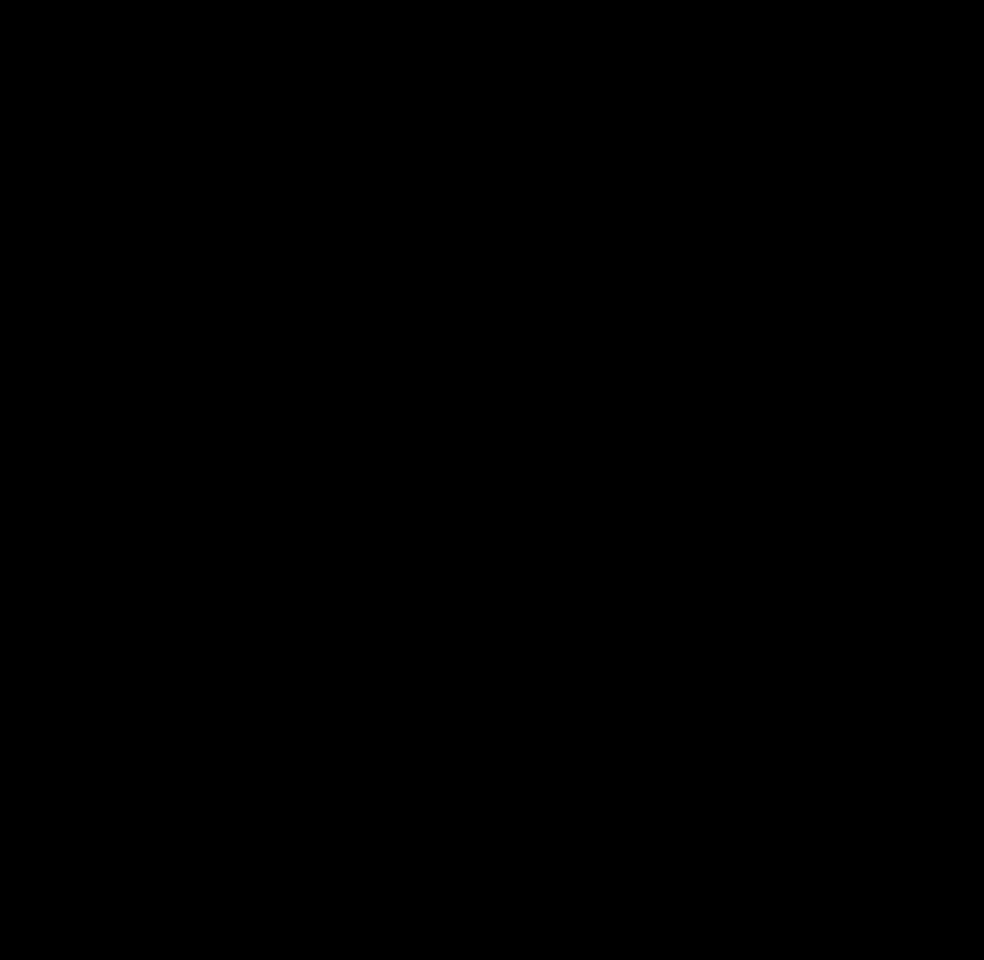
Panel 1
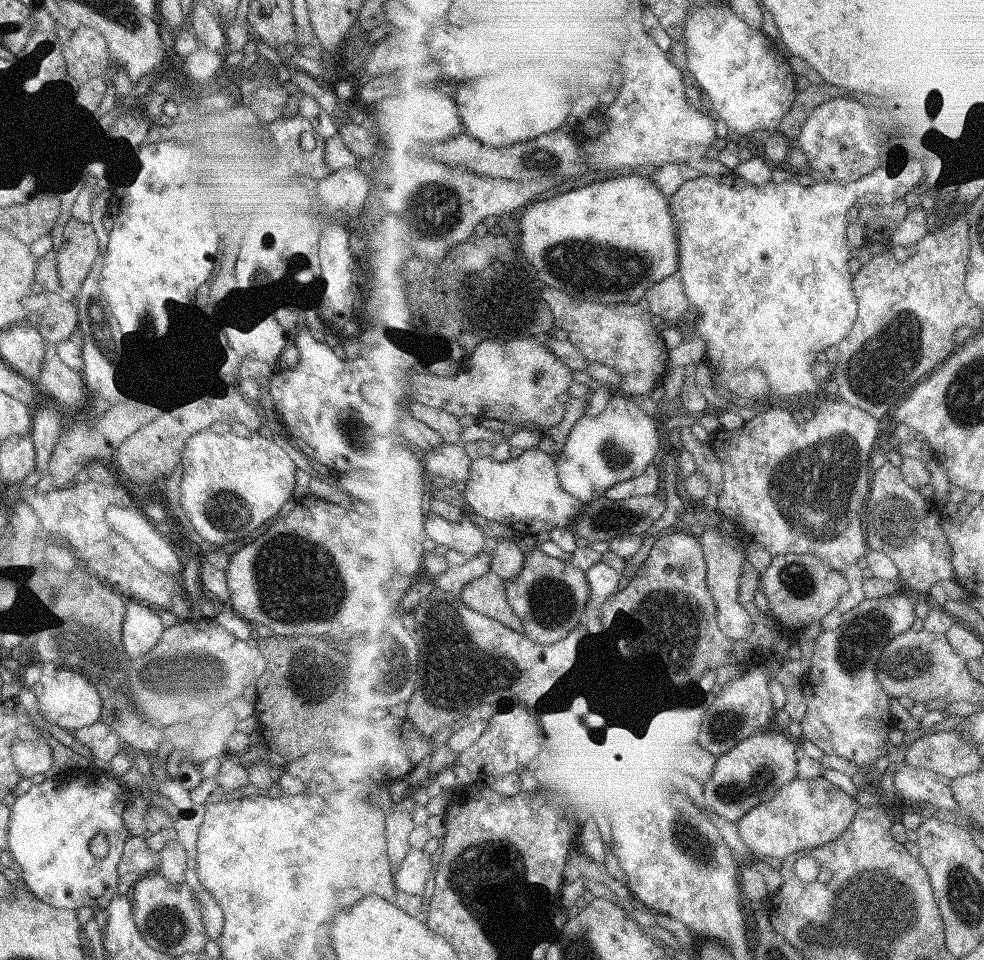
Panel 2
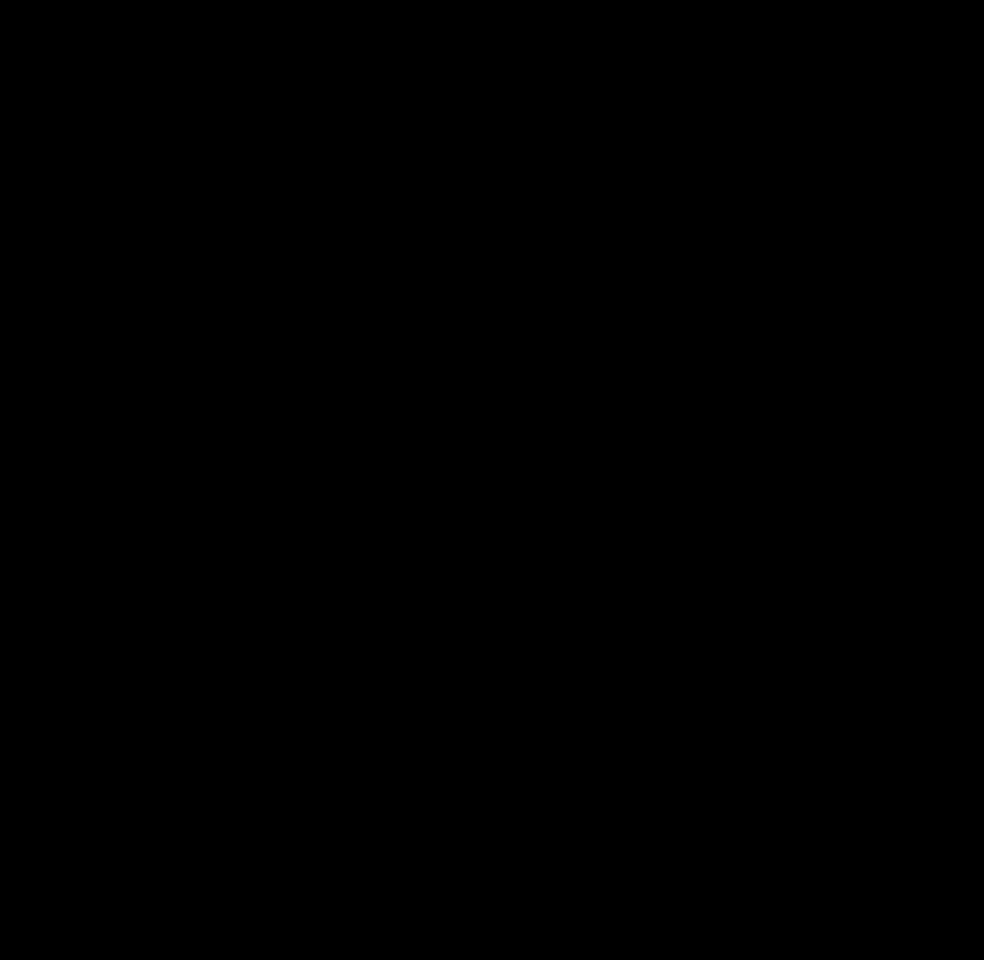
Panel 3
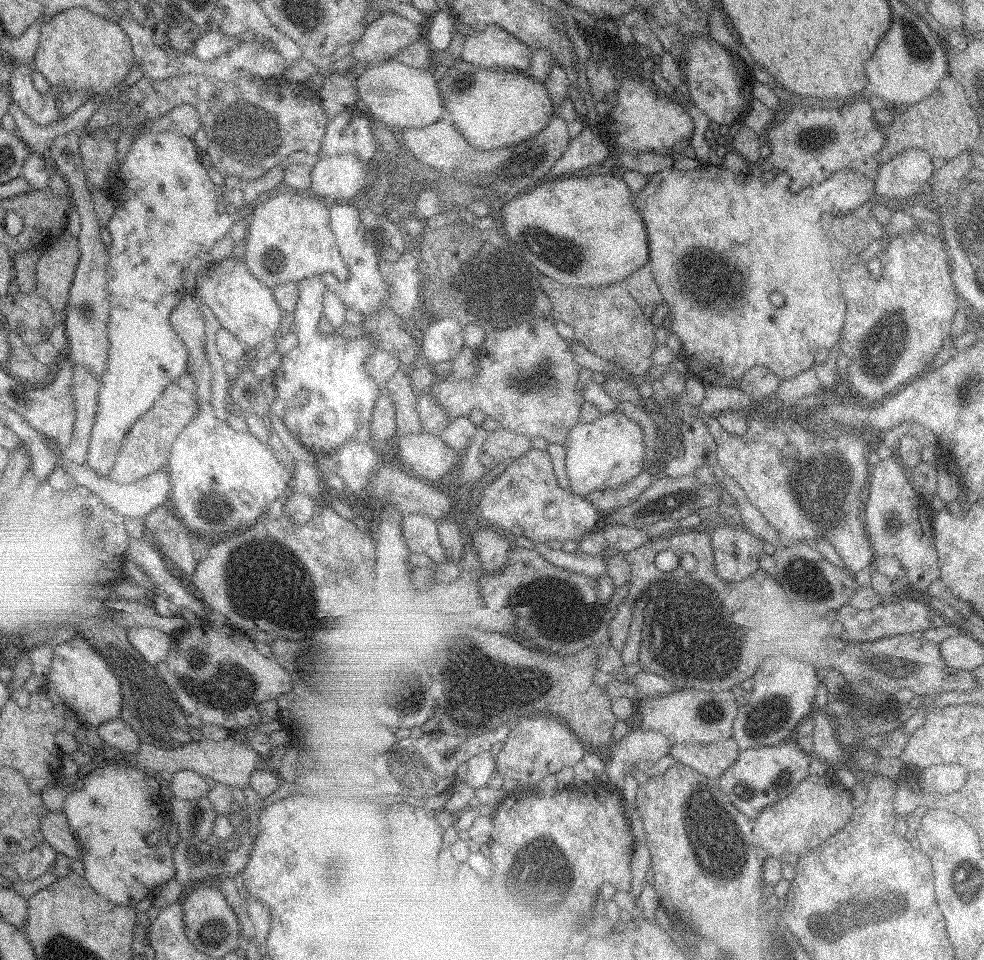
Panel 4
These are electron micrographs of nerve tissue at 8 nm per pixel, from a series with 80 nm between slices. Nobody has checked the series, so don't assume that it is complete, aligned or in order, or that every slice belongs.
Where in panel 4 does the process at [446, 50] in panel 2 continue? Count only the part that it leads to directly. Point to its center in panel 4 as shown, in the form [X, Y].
[494, 48]

